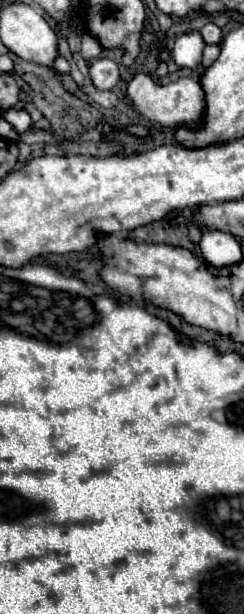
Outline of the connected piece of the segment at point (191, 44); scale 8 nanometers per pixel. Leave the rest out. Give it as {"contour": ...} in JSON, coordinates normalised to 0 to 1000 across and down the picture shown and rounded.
{"contour":[[[791,50],[791,54],[758,54],[758,57],[734,57],[717,64],[717,73],[709,73],[709,96],[734,109],[807,109],[824,103],[824,83],[832,83],[840,70],[816,57],[816,50]]]}

